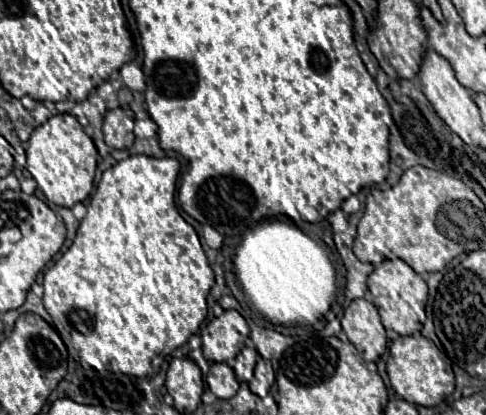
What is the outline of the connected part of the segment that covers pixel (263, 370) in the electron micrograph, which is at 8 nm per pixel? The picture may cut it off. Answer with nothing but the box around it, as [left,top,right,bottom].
[249,357,275,397]

